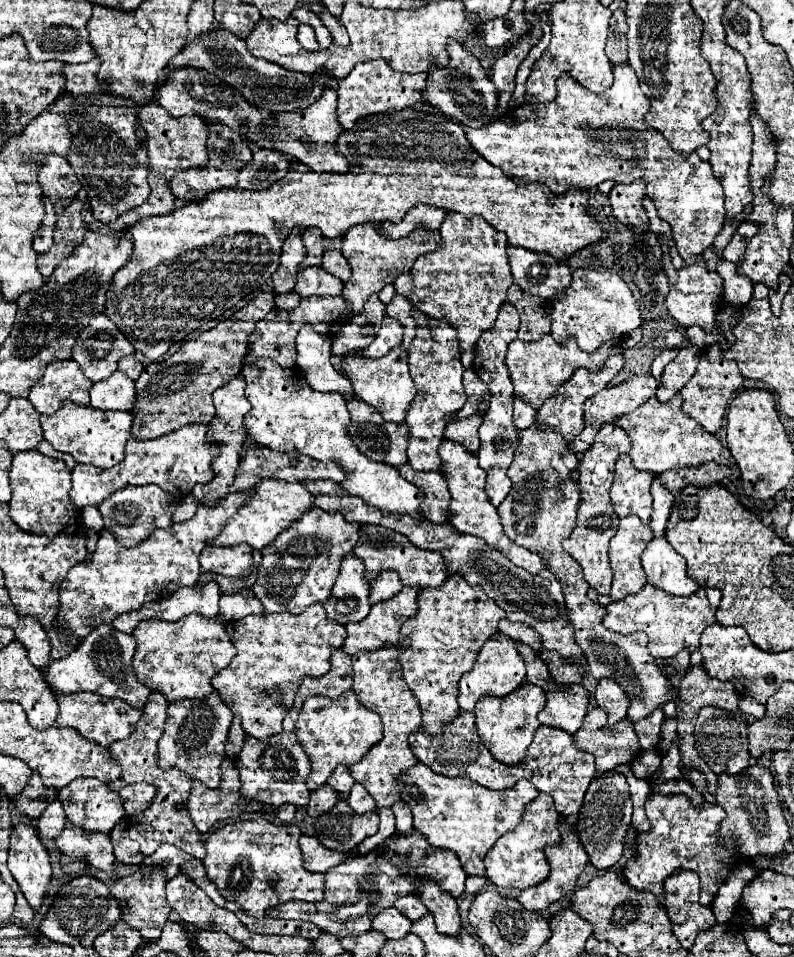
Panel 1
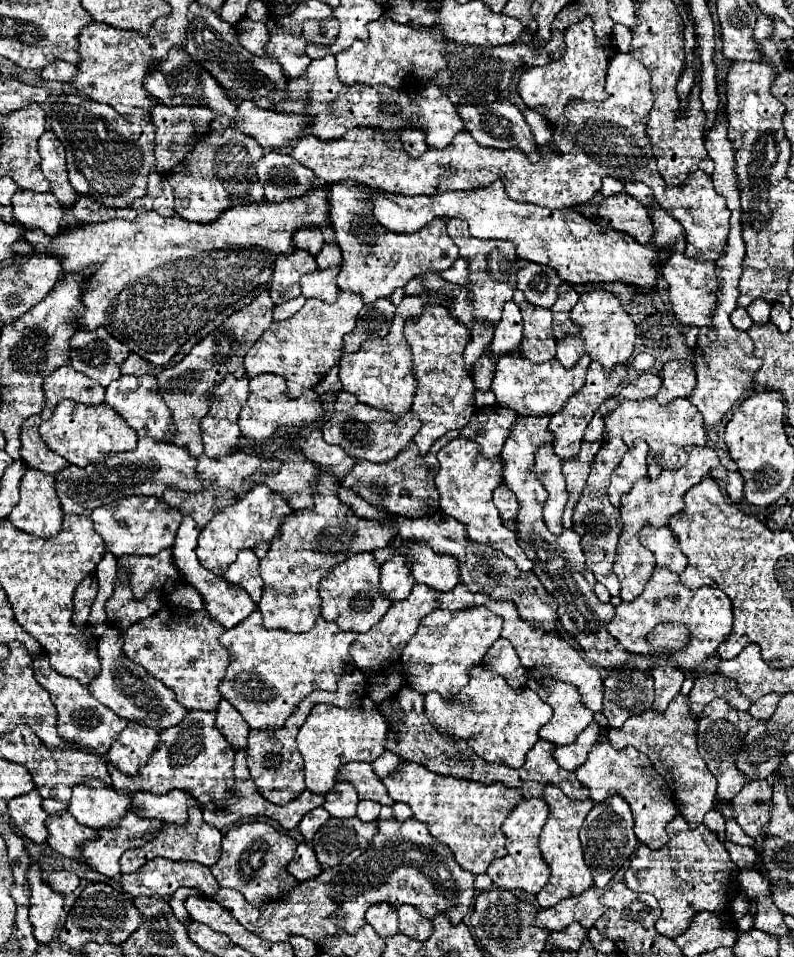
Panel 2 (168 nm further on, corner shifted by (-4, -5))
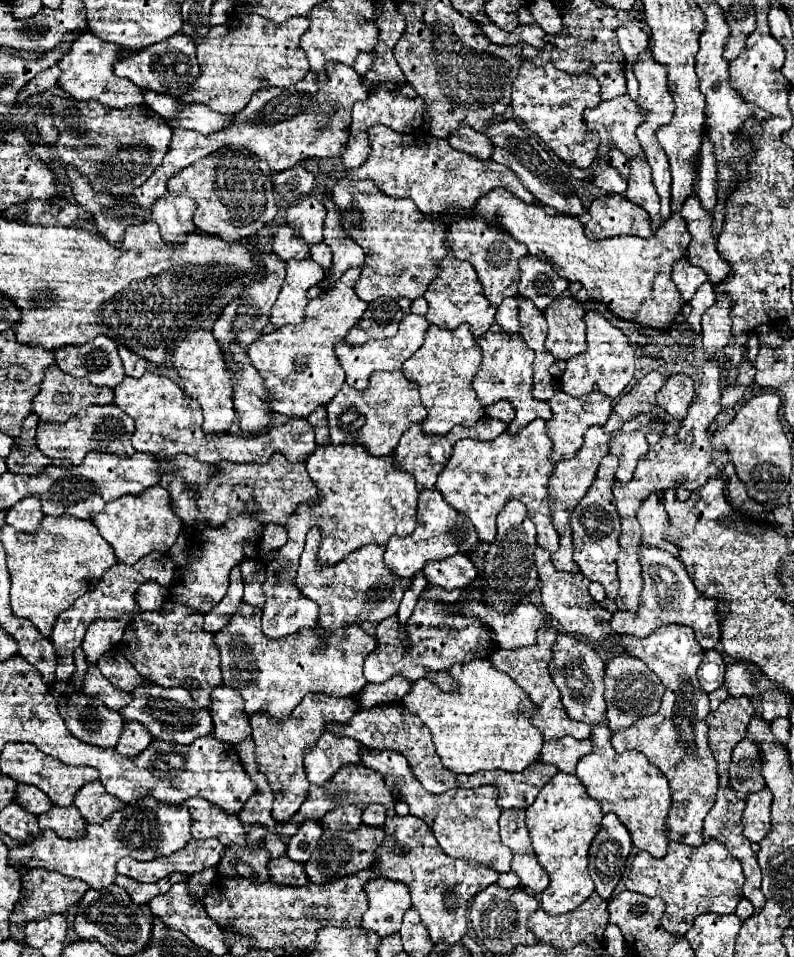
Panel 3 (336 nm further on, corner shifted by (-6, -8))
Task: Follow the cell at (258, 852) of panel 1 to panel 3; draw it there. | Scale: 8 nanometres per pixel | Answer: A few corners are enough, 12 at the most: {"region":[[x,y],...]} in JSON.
{"region":[[253,826],[245,846],[229,846],[219,872],[237,878],[245,862],[255,882],[267,882],[267,864],[285,854],[285,842]]}

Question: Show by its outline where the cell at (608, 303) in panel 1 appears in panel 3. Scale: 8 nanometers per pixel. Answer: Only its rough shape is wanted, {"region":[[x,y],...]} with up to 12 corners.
{"region":[[585,314],[589,350],[567,360],[561,390],[617,398],[633,378],[627,336]]}

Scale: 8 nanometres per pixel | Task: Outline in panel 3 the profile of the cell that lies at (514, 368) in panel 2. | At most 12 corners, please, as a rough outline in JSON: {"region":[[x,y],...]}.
{"region":[[501,400],[487,406],[489,418],[511,424],[515,410],[509,402]]}

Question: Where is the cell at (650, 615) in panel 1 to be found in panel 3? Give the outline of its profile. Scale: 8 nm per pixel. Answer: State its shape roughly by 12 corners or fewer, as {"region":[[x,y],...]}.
{"region":[[641,546],[639,612],[617,610],[613,634],[645,638],[665,622],[693,628],[703,650],[721,638],[715,600],[683,562]]}

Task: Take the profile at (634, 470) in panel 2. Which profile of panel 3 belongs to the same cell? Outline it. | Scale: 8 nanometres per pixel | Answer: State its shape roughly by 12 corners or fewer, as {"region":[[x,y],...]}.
{"region":[[617,432],[609,452],[619,458],[617,480],[629,482],[649,450],[643,432]]}

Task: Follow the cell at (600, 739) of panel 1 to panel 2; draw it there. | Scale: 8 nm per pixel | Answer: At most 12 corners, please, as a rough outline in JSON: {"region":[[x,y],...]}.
{"region":[[601,725],[589,727],[571,745],[555,747],[557,763],[567,771],[579,769],[589,755]]}

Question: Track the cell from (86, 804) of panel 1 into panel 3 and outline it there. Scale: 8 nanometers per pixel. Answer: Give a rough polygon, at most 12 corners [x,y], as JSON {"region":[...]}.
{"region":[[99,780],[85,784],[73,804],[87,822],[103,822],[125,806]]}

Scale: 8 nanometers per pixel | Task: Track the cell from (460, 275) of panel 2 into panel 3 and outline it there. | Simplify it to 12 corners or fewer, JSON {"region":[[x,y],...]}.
{"region":[[449,244],[423,298],[429,324],[481,338],[497,308]]}

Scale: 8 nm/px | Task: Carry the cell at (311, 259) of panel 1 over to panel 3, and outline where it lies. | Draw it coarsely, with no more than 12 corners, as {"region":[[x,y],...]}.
{"region":[[307,196],[285,220],[313,246],[323,240],[325,206]]}

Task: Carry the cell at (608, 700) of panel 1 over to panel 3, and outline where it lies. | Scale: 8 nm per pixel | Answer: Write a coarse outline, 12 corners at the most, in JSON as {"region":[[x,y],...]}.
{"region":[[633,656],[605,664],[611,732],[655,714],[665,688]]}

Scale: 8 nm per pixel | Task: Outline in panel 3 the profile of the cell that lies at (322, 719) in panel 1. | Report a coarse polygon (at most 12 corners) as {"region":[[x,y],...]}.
{"region":[[323,732],[305,754],[307,780],[323,786],[361,762],[361,744]]}

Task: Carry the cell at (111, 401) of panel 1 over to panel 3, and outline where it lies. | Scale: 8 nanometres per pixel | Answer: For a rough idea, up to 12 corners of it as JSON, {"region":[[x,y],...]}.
{"region":[[125,376],[115,404],[133,448],[157,458],[305,462],[307,420],[255,436],[205,434],[199,402],[169,378]]}

